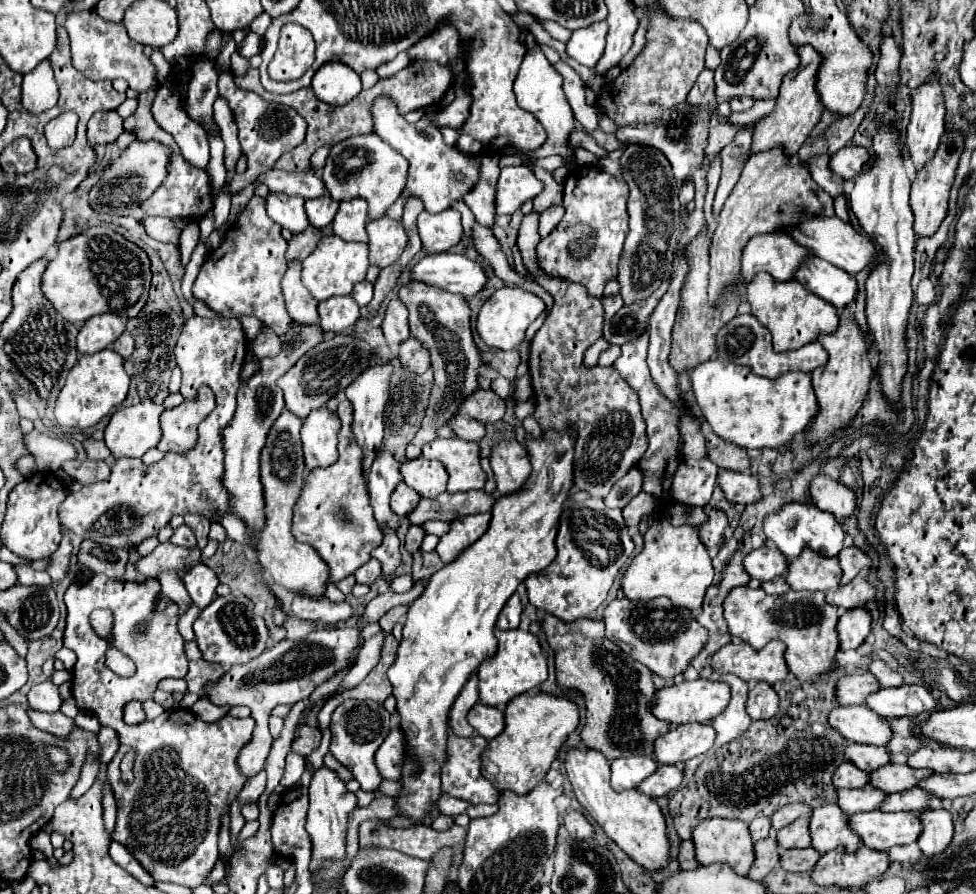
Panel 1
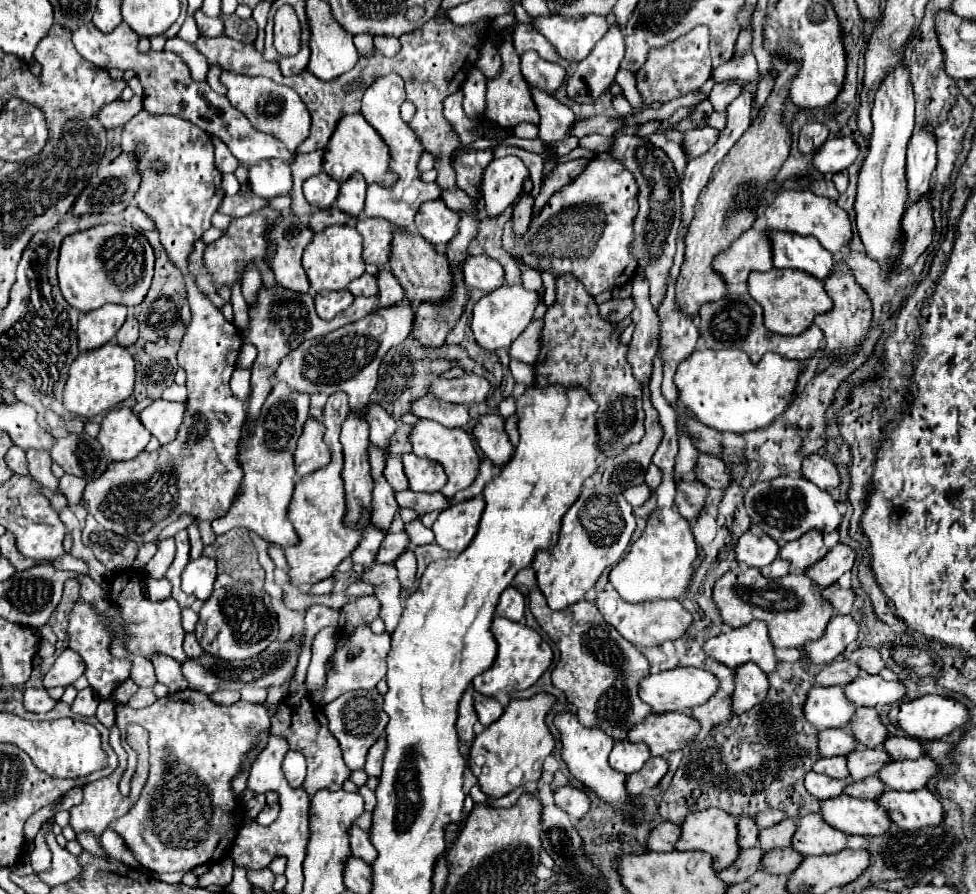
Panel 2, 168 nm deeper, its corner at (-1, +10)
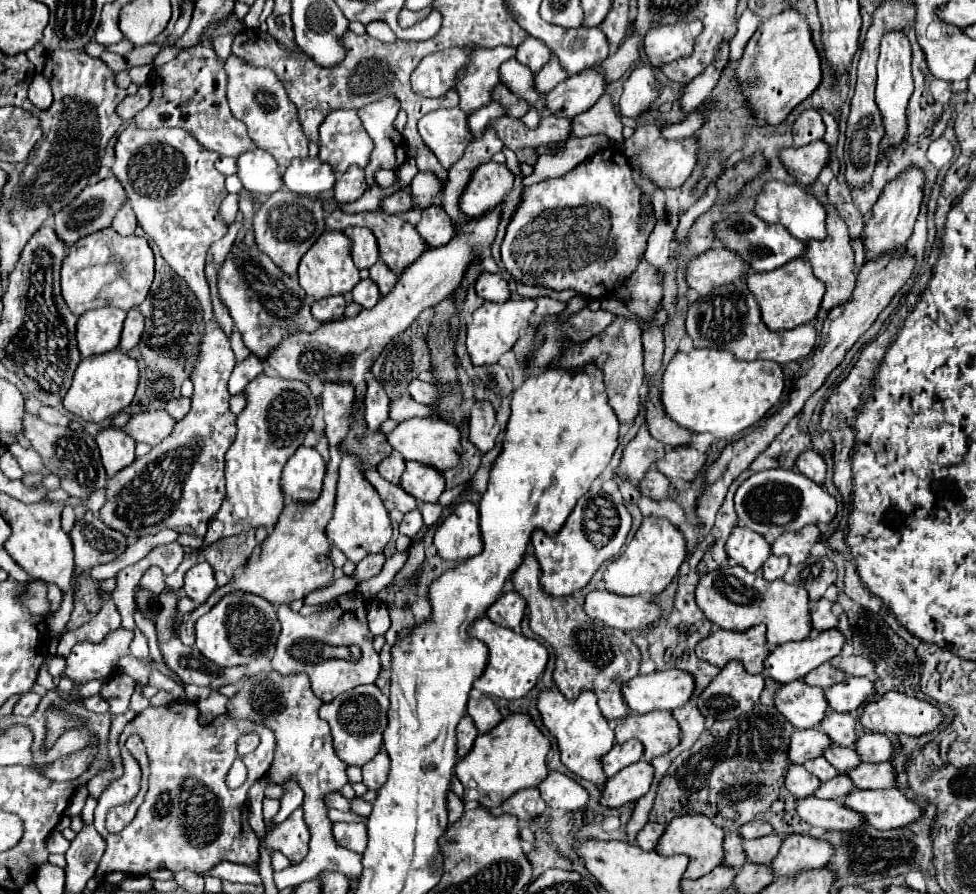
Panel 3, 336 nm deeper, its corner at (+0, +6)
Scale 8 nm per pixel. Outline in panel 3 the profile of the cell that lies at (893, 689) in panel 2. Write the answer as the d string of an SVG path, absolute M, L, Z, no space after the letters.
M846 677L846 681L832 685L826 691L826 701L834 711L850 713L862 707L874 695L874 683L868 677Z

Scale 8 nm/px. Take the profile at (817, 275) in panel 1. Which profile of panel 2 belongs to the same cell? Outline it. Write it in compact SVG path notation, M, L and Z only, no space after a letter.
M767 231L767 237L773 251L773 267L777 269L801 269L823 281L835 265L833 255L815 237L787 231Z

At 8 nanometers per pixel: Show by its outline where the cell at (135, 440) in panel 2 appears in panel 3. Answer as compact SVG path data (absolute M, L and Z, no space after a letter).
M108 425L106 429L98 431L96 443L98 443L102 463L106 467L108 477L116 475L120 469L124 469L126 465L130 465L136 459L136 455L134 455L136 441L118 427Z

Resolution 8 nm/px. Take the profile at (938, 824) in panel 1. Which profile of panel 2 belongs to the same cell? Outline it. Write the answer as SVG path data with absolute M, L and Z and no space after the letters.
M887 789L875 799L901 829L921 829L939 825L943 821L941 801L927 789L919 791L891 791Z

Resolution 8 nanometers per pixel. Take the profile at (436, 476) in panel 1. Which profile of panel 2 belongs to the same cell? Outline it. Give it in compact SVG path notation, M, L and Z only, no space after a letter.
M415 453L401 455L405 465L405 475L409 479L409 489L419 493L435 493L447 483L447 475L441 465L427 461L425 457L415 457Z

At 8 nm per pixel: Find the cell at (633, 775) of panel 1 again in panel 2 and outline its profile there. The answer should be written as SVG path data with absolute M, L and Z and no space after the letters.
M617 741L609 755L609 765L625 775L639 771L645 761L651 757L645 743L631 743L631 741Z

